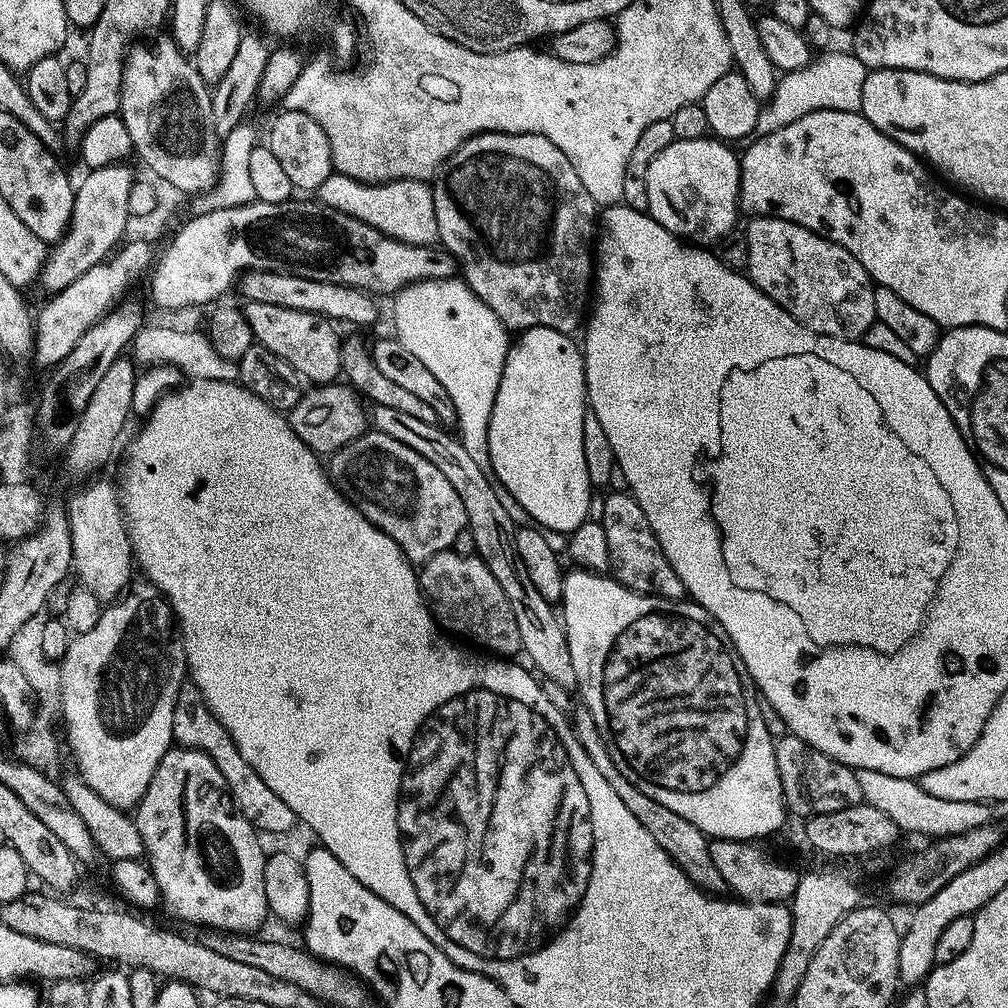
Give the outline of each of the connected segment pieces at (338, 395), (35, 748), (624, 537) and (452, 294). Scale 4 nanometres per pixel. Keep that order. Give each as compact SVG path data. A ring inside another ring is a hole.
M343 383L313 387L305 391L304 397L290 414L294 434L298 434L298 438L317 456L331 458L337 452L341 452L347 444L352 444L365 435L366 414L360 410L360 403L362 400L356 389Z
M36 620L23 624L14 641L8 649L9 659L13 660L22 674L26 674L27 681L33 690L33 695L38 699L36 720L28 729L24 744L23 763L40 772L51 773L56 756L56 738L54 736L54 720L59 719L62 708L61 701L61 674L63 669L53 660L46 658L42 650L43 629Z
M613 491L611 495L604 504L602 517L606 539L610 542L611 575L631 592L657 596L660 600L683 601L688 596L686 586L682 578L678 578L674 566L670 566L646 514L642 514L642 506L638 506L630 494Z
M463 279L423 280L421 284L411 284L395 297L396 332L395 339L400 341L438 382L442 382L442 390L450 396L455 423L460 423L459 440L466 450L481 448L488 450L488 427L492 417L492 407L496 404L496 395L504 377L504 367L508 361L510 347L509 329L494 314L490 306L486 306L472 293Z

